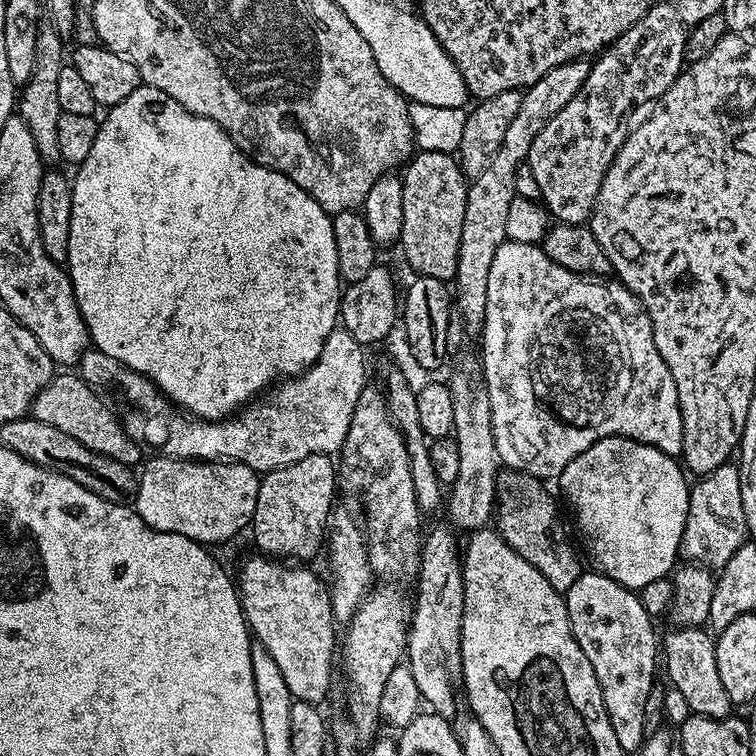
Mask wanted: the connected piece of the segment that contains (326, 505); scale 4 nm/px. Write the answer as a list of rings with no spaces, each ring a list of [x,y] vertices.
[[[310,454],[306,458],[302,458],[298,462],[294,462],[290,466],[282,466],[275,468],[273,472],[265,472],[260,476],[260,485],[258,486],[258,506],[254,506],[254,514],[252,515],[252,523],[250,525],[250,533],[252,532],[252,540],[257,544],[259,551],[269,558],[291,558],[296,562],[312,562],[316,555],[321,555],[322,549],[326,544],[326,533],[330,527],[330,517],[334,512],[334,503],[332,504],[332,495],[338,492],[338,468],[334,463],[333,457],[328,454]]]

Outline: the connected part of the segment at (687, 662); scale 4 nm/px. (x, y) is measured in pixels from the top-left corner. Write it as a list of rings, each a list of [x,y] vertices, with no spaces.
[[[703,627],[678,628],[662,636],[662,664],[668,667],[667,683],[676,687],[678,695],[684,699],[689,713],[710,718],[726,718],[733,715],[734,705],[722,678],[718,675],[715,639]]]

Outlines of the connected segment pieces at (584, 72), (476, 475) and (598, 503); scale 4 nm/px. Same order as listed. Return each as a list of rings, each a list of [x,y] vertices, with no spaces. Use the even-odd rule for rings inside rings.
[[[587,59],[568,60],[562,66],[554,66],[554,70],[546,70],[538,82],[523,89],[518,114],[510,118],[510,126],[506,126],[506,134],[502,138],[502,146],[490,158],[490,163],[482,174],[478,174],[468,186],[466,198],[466,218],[462,218],[462,242],[458,250],[458,270],[454,281],[454,308],[462,314],[465,329],[469,333],[479,333],[486,318],[486,282],[490,282],[490,266],[494,262],[494,254],[498,254],[498,246],[508,240],[506,234],[506,218],[510,211],[510,202],[517,196],[514,190],[514,174],[518,174],[518,166],[527,161],[530,146],[534,146],[534,138],[542,134],[542,126],[582,90],[582,82],[592,69]]]
[[[461,355],[451,378],[447,379],[454,401],[453,438],[457,442],[460,463],[456,480],[450,486],[446,500],[451,520],[465,532],[487,527],[496,510],[498,498],[498,468],[502,466],[497,444],[494,442],[490,418],[489,394],[483,384],[482,364],[479,359]]]
[[[607,436],[594,442],[590,450],[582,450],[582,454],[562,470],[558,484],[576,515],[584,544],[596,563],[593,565],[614,582],[623,588],[639,590],[654,579],[667,577],[677,567],[690,491],[689,477],[677,457],[667,456],[654,446],[625,436]]]

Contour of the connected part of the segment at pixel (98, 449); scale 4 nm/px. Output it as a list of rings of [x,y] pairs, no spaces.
[[[57,374],[34,398],[31,419],[46,422],[46,426],[55,426],[62,430],[62,434],[70,434],[70,438],[78,438],[78,442],[82,442],[86,450],[94,450],[94,454],[114,458],[114,462],[122,462],[129,466],[139,465],[142,460],[142,455],[140,456],[142,445],[134,438],[130,438],[121,417],[119,415],[116,417],[111,406],[96,392],[99,391],[79,374],[73,376]]]

